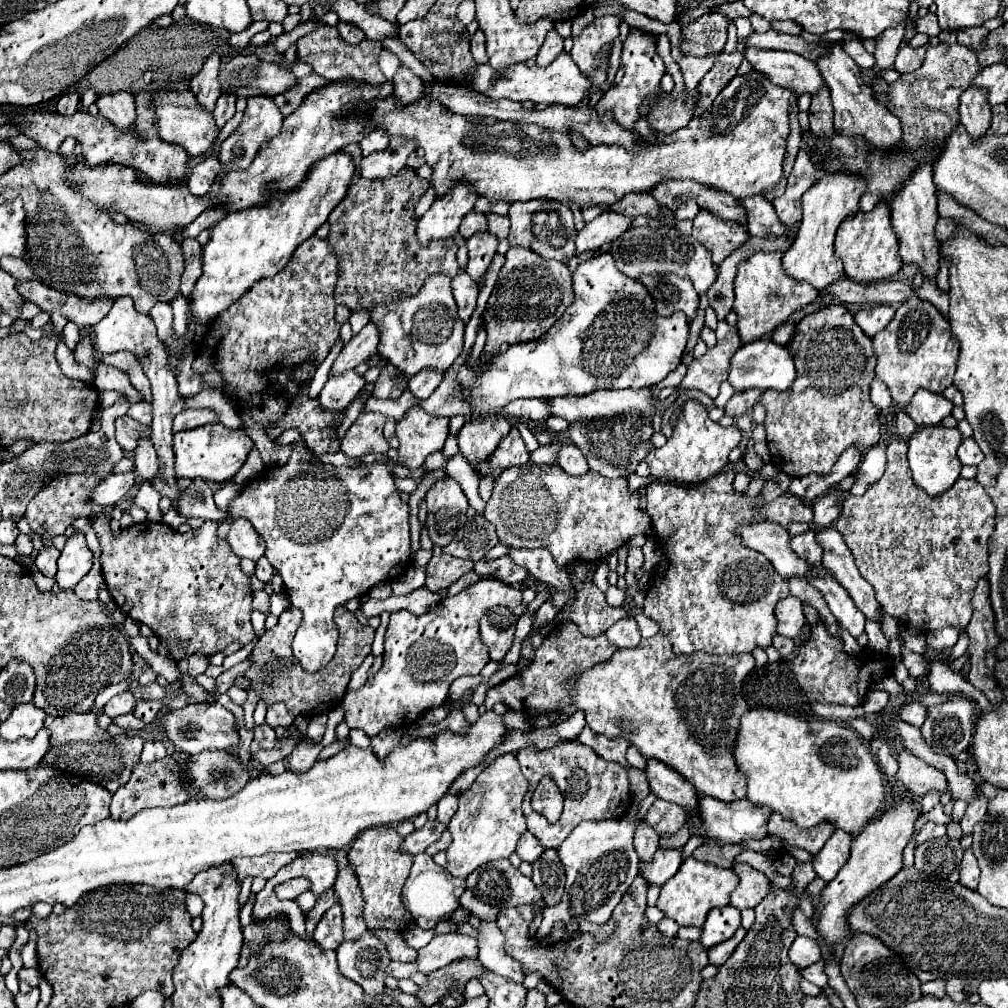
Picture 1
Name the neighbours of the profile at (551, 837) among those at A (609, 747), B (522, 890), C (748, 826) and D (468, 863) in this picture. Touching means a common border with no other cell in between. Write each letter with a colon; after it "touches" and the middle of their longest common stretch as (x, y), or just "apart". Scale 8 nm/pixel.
A: touches (599, 754)
B: apart
C: apart
D: touches (526, 791)

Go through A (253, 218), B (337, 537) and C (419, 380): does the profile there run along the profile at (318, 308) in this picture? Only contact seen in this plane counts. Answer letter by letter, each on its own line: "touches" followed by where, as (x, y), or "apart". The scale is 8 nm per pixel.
A: touches (263, 277)
B: touches (309, 449)
C: apart

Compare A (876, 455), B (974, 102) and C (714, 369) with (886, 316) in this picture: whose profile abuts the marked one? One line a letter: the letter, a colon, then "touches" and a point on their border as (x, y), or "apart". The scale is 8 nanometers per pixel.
A: apart
B: apart
C: apart

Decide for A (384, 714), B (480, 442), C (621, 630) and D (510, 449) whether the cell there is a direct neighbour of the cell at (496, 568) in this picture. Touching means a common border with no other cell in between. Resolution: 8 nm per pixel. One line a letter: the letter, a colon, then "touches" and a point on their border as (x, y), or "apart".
A: touches (500, 579)
B: apart
C: apart
D: apart

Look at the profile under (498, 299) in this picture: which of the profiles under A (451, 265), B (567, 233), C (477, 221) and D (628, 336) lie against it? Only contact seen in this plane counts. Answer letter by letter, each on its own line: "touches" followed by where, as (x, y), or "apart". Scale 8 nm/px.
A: apart
B: touches (539, 254)
C: apart
D: touches (554, 322)

